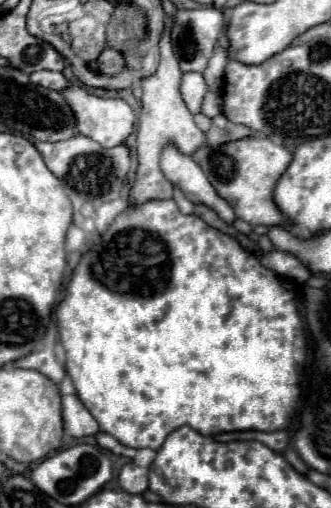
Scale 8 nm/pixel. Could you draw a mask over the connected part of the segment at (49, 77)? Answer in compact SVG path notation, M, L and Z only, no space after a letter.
M40 70L40 72L32 72L30 80L42 88L50 88L50 90L62 90L68 86L66 78L62 72L52 72L52 70Z

